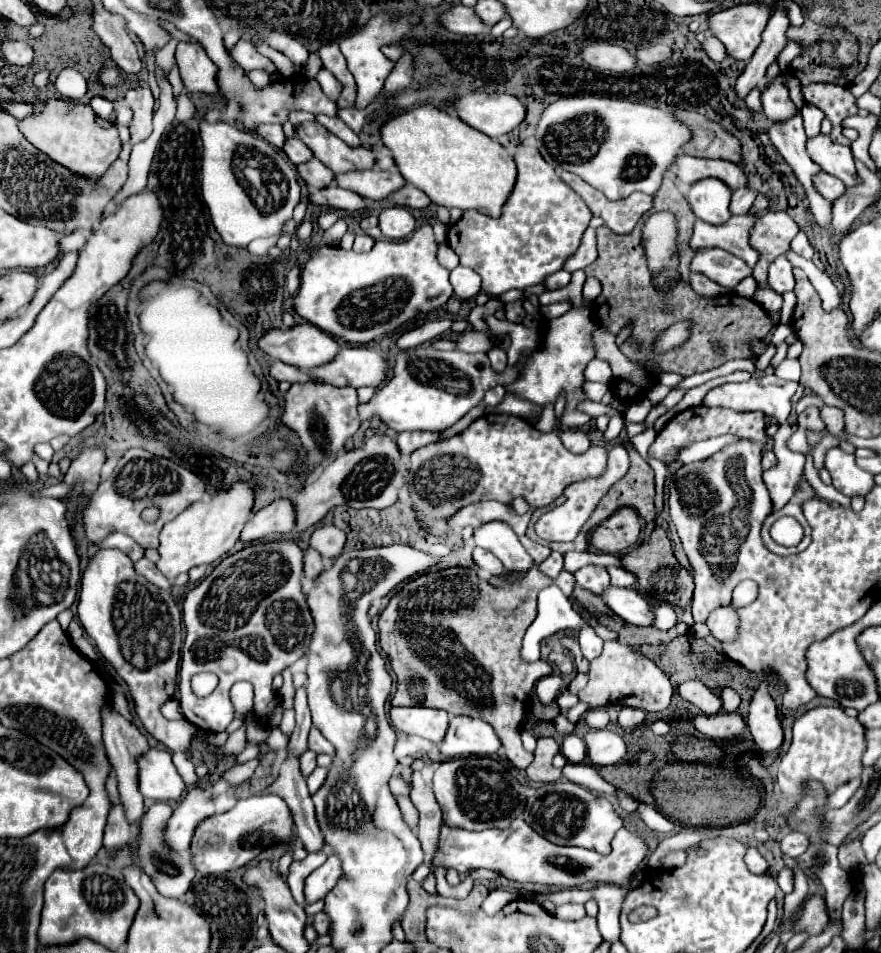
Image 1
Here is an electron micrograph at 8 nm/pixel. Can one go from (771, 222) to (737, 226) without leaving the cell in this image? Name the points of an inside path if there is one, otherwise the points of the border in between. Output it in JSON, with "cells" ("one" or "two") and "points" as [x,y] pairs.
{"cells":"two","points":[[752,269],[758,262],[759,252],[751,246],[749,238],[751,237],[752,227],[757,223],[757,218]]}

